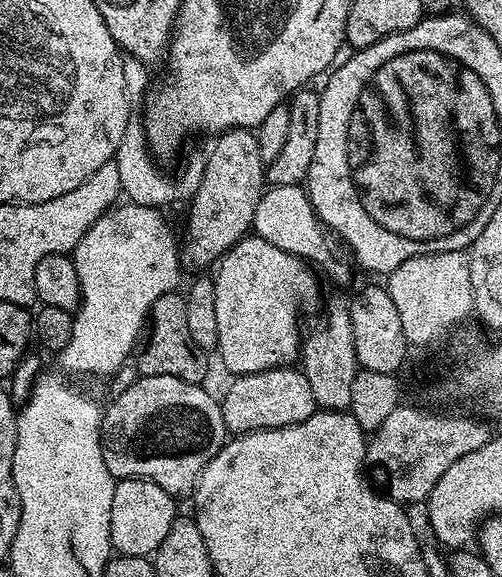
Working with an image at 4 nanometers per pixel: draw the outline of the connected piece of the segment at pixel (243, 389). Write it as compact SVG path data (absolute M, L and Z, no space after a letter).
M300 367L272 368L266 372L238 376L232 382L234 384L225 392L225 400L223 396L220 401L225 426L230 433L244 434L262 432L264 428L286 428L303 422L318 411L311 394L311 382L307 382Z

